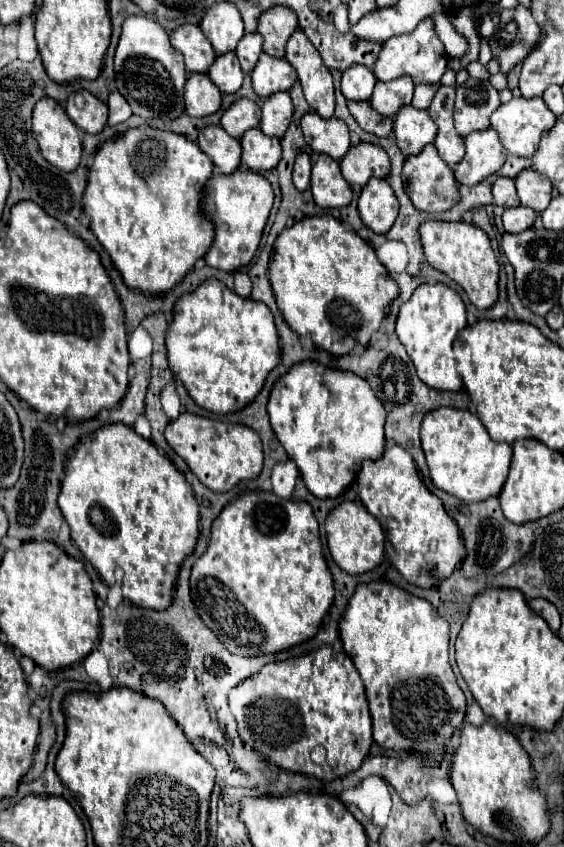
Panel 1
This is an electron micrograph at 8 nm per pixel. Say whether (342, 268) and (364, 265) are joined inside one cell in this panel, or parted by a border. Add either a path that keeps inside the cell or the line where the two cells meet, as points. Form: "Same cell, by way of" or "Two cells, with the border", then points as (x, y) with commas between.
Same cell, by way of (353, 264)

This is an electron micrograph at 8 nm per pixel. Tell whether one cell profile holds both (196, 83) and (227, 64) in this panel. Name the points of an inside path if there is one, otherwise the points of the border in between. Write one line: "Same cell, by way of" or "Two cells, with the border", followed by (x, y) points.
Two cells, with the border (207, 73), (207, 76), (209, 76), (209, 78), (212, 80), (212, 83), (215, 84), (215, 86), (219, 88), (219, 90), (223, 94)

